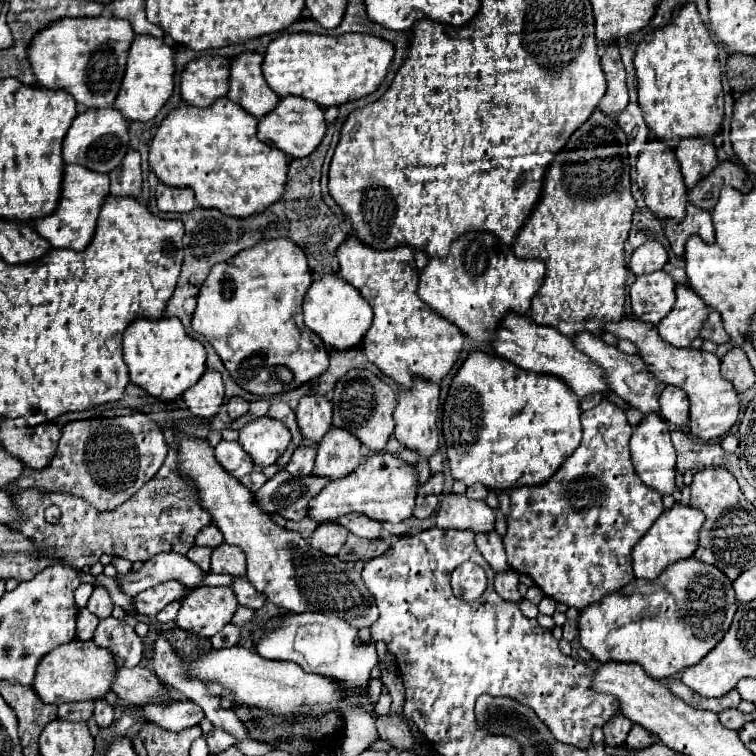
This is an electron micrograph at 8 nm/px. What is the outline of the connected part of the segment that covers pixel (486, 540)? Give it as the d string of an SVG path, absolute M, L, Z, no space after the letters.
M491 532L489 536L475 536L475 544L495 572L501 574L501 572L509 570L505 548L503 548L503 542L501 542L497 532Z

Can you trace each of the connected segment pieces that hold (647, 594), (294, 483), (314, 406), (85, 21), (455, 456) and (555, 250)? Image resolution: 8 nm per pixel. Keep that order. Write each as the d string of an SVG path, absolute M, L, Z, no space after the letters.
M695 558L671 564L657 580L633 580L621 592L601 598L579 616L579 640L585 650L599 662L635 662L657 680L669 678L705 658L729 630L737 610L737 598L731 580L711 564L701 564Z
M281 470L253 494L255 504L265 514L281 514L285 520L303 520L305 508L329 480L317 476L295 478Z
M309 394L299 400L297 426L303 438L319 444L331 428L331 402L321 394Z
M99 16L61 20L35 36L29 48L31 68L39 86L49 90L65 90L85 108L111 106L121 88L133 38L135 32L131 24L121 18Z
M471 352L453 378L443 406L443 436L451 476L465 486L479 482L489 490L513 490L545 484L581 444L579 416L579 400L573 392L569 392L569 388L565 388L565 384L561 384L561 380L525 372L499 356Z
M595 110L591 120L585 122L571 138L577 138L577 148L565 148L563 152L559 152L545 176L545 186L543 186L543 194L539 204L535 206L533 214L527 218L525 226L521 228L521 232L517 234L515 242L513 242L513 254L517 258L537 258L545 262L547 268L547 276L545 276L545 284L541 286L541 290L537 292L537 296L533 298L533 306L531 306L531 320L535 324L541 326L551 326L557 328L559 332L563 332L569 338L575 338L581 332L591 332L595 336L601 336L605 332L605 324L607 322L617 322L625 316L625 278L627 278L627 266L625 266L625 250L623 244L627 240L629 228L631 228L631 218L635 212L635 198L631 196L631 186L629 186L629 158L627 158L627 138L621 132L621 128L617 126L615 120L609 120L609 116L605 116L603 112Z

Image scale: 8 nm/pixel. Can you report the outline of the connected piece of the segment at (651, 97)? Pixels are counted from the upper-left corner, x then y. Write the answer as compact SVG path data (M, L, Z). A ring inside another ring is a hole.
M691 4L679 8L679 14L661 30L655 30L645 36L645 40L637 46L635 54L635 70L639 82L639 106L645 118L645 124L655 134L657 140L665 142L671 150L683 138L713 138L721 130L723 122L723 90L721 90L721 66L719 66L719 50L711 40L709 30L705 28L697 8Z

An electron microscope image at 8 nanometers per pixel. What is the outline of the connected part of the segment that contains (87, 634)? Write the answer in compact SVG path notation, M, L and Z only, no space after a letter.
M87 608L79 610L79 616L77 616L77 638L81 640L91 640L95 630L97 630L97 616L93 616Z

